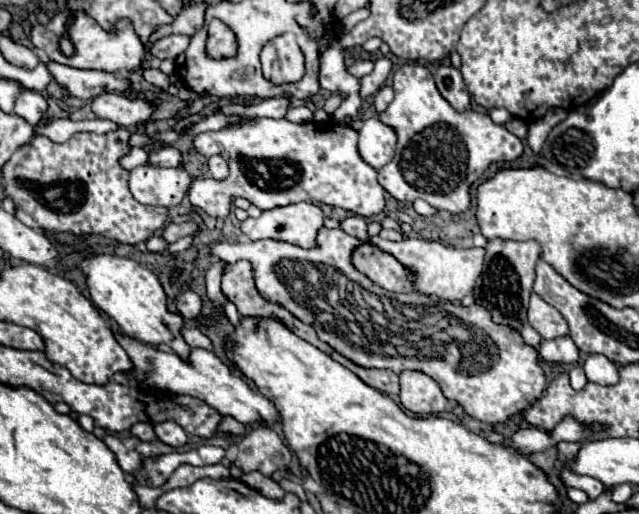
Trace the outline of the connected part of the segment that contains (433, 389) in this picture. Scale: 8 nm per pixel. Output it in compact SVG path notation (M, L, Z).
M404 370L400 374L400 402L418 416L442 414L448 404L440 386L430 376L414 370Z

